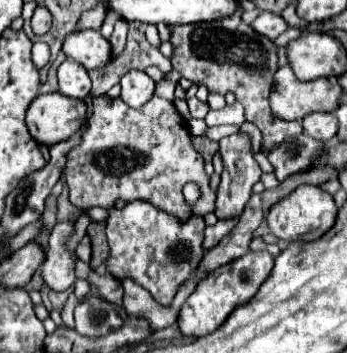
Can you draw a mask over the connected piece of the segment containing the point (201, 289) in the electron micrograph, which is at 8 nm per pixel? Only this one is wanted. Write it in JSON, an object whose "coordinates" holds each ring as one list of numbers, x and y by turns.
{"coordinates":[[250,251,244,257,214,269,206,279,202,279,196,287,196,291,186,299,186,303,180,309,178,315,178,325,182,335,190,335,190,337,202,337,212,333,214,329,220,327,220,323,224,323,228,319,228,315,236,309,236,305,246,303,254,297,254,293,258,293,260,285,268,279,270,271,274,267,274,257,268,251]]}

